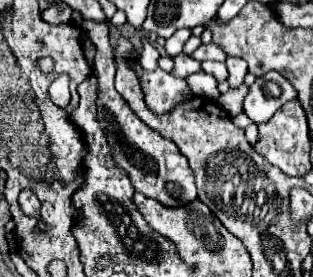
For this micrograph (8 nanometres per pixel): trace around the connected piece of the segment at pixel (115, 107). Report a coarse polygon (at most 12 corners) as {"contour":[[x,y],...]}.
{"contour":[[82,20],[96,44],[98,122],[116,166],[164,206],[196,200],[172,140],[114,88],[108,24]]}

